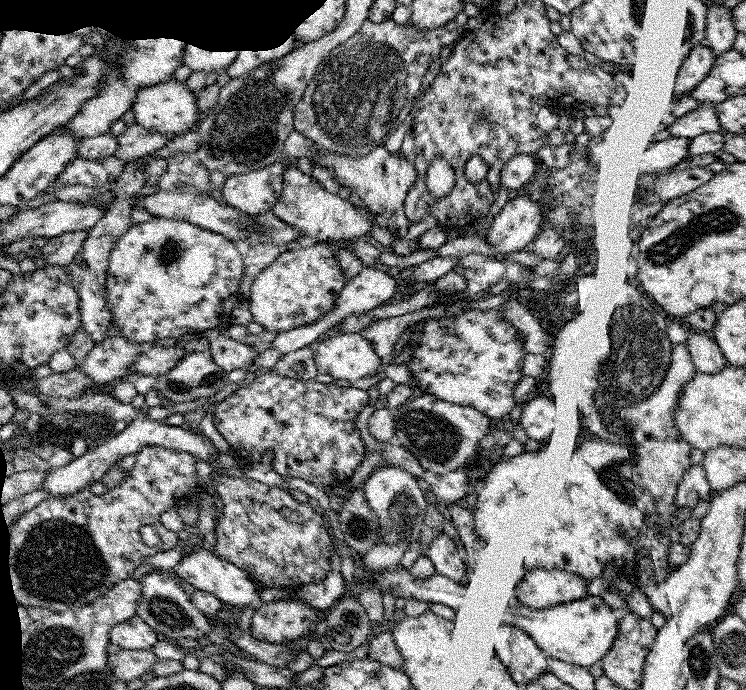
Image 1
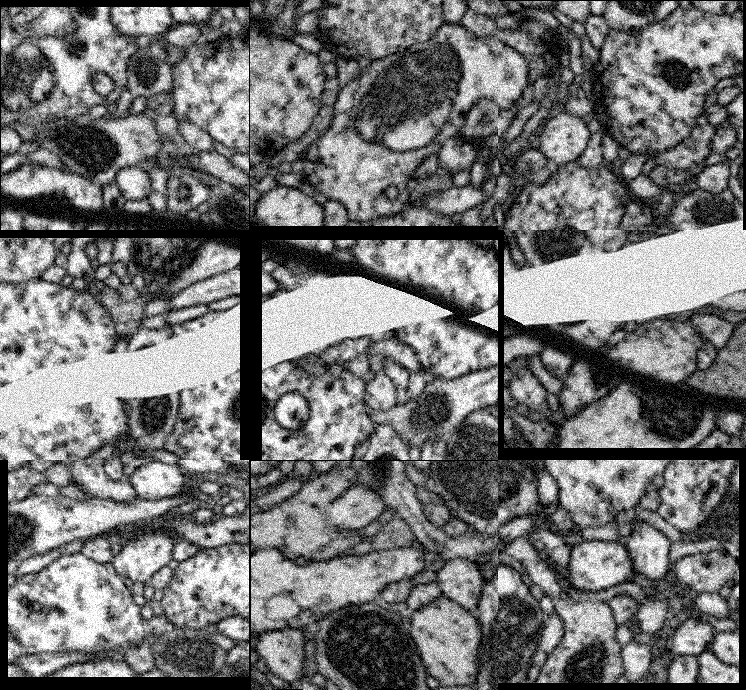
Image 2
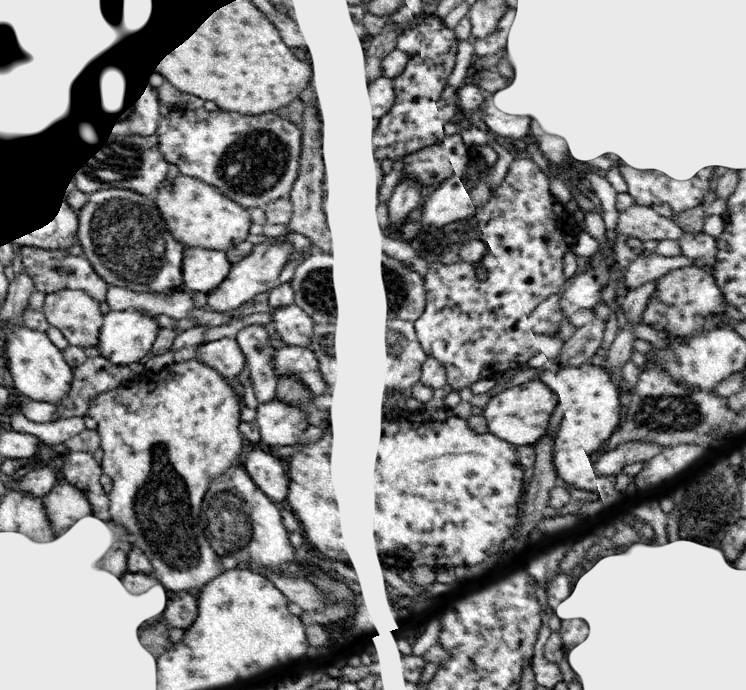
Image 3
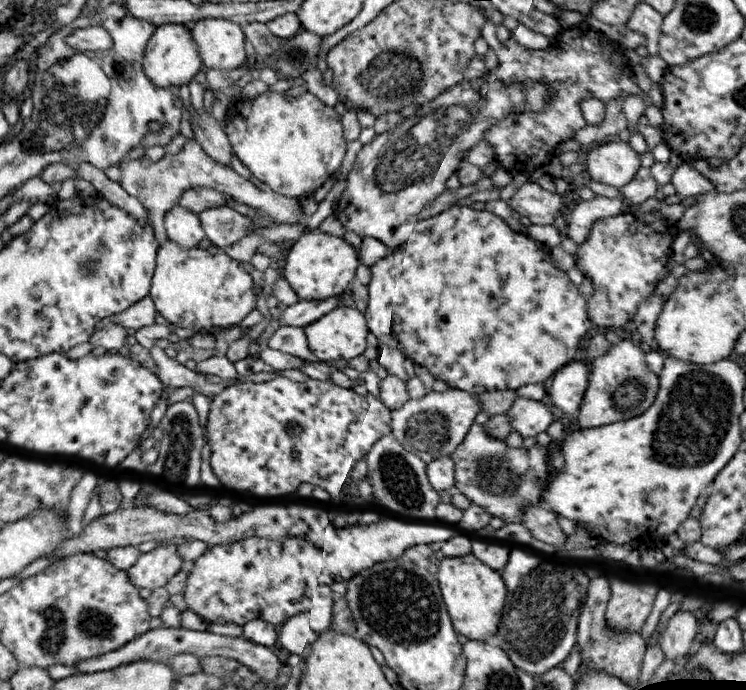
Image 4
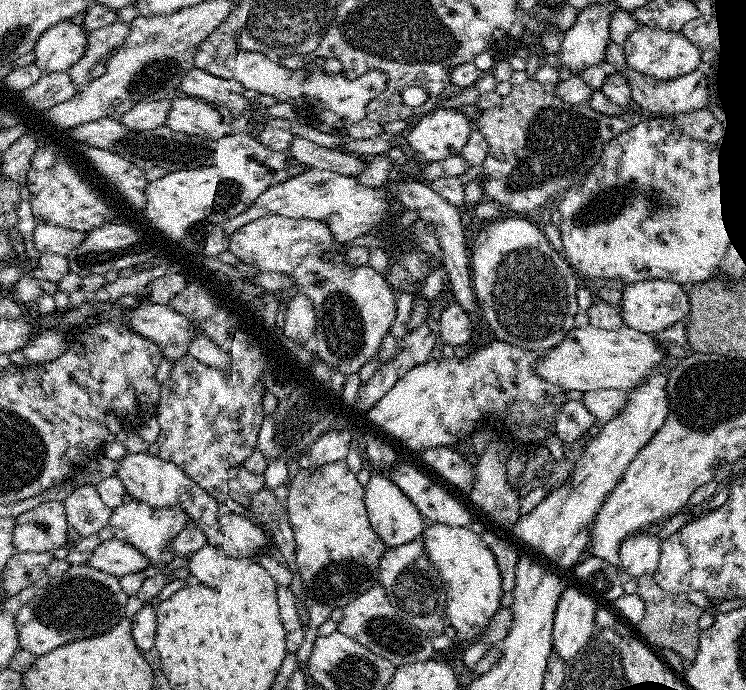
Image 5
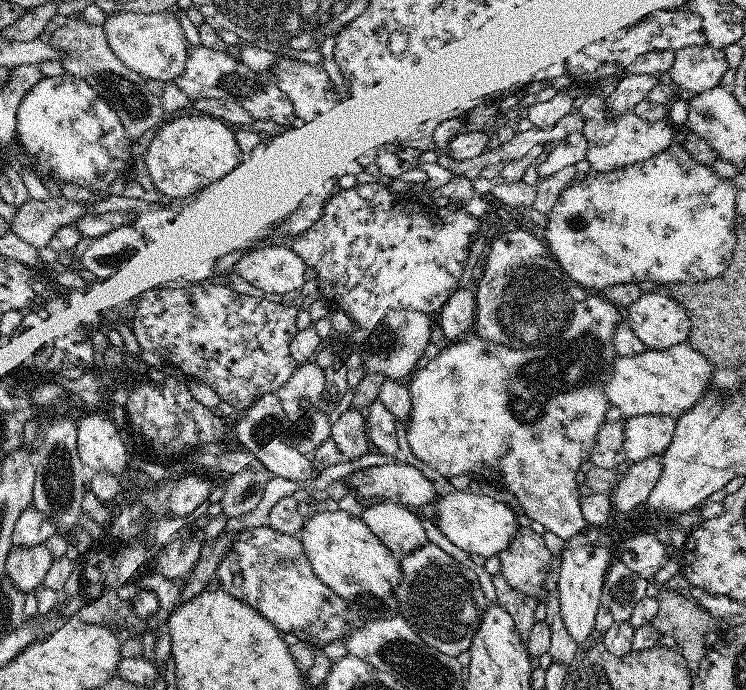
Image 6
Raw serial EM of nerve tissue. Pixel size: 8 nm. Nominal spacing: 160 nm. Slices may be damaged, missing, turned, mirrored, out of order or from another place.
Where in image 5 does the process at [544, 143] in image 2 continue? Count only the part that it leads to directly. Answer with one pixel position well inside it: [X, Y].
[440, 134]

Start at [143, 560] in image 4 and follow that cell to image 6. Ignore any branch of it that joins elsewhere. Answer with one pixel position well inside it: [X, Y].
[32, 569]

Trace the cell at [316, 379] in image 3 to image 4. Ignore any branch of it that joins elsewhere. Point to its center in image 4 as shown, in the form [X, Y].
[501, 480]

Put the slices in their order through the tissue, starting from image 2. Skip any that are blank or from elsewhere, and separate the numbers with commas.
2, 4, 3, 6, 1, 5

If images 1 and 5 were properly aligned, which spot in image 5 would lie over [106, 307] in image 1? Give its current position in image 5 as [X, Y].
[46, 180]

